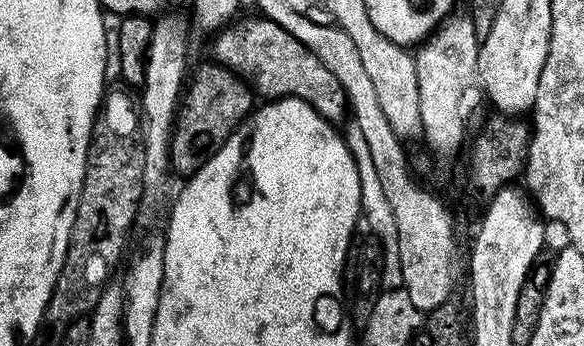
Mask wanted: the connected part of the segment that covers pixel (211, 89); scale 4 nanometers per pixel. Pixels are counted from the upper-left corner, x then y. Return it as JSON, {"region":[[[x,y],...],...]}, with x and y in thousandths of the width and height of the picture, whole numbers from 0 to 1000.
{"region":[[[354,176],[334,205],[330,197],[298,335],[298,370],[291,382],[293,486],[300,497],[305,491],[312,512],[336,503],[387,416],[394,387],[437,309],[438,277],[428,243],[402,205],[365,176]]]}

